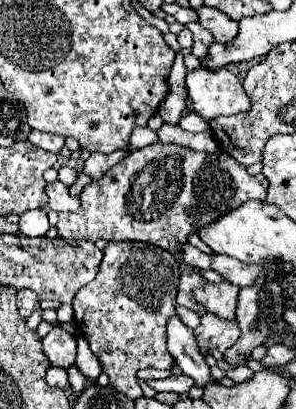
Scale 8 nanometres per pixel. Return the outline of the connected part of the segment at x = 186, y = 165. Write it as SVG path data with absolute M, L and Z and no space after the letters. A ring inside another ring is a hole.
M157 142L131 152L131 156L127 156L119 166L111 168L101 178L91 180L81 192L81 208L77 212L61 212L57 230L63 238L91 242L99 238L109 242L141 240L173 252L181 264L177 304L203 316L205 310L193 302L193 290L205 284L205 280L181 262L181 244L187 242L187 234L197 232L197 224L207 226L251 198L265 200L267 190L269 182L263 174L249 174L243 164L225 152L205 154L177 144Z

